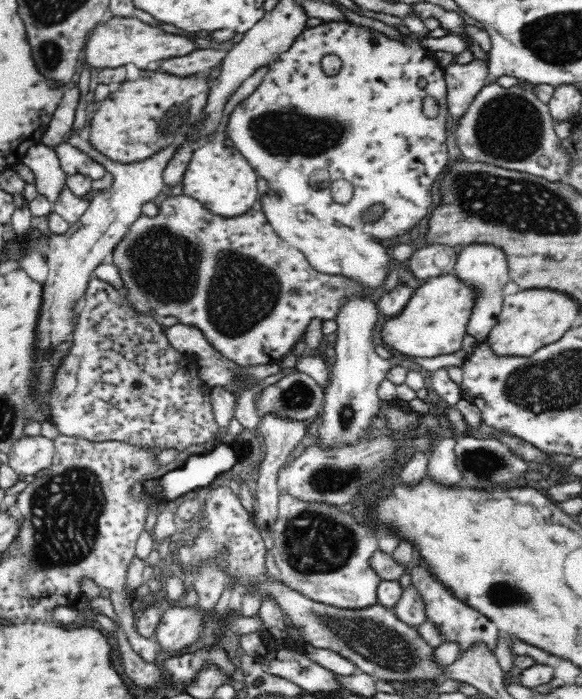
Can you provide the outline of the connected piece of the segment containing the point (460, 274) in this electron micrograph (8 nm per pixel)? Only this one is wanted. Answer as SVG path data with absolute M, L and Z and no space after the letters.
M471 244L462 247L452 270L453 276L466 283L474 293L474 306L466 324L466 334L481 342L496 324L503 305L504 287L511 282L506 267L506 255L494 245Z

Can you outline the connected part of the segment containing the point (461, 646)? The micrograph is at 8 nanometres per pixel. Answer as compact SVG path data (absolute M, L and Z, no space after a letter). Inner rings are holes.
M419 564L412 569L407 570L410 574L412 587L416 589L416 594L420 593L422 597L422 603L424 603L425 611L425 622L430 622L438 629L438 633L444 637L442 644L446 642L454 642L458 646L458 657L467 651L470 647L474 645L479 645L480 643L486 644L486 647L495 653L496 644L498 644L498 639L502 636L498 628L486 618L482 617L474 608L468 606L462 601L459 601L446 589L442 587L434 575L424 567L424 565Z

